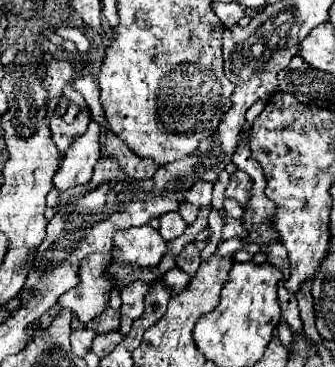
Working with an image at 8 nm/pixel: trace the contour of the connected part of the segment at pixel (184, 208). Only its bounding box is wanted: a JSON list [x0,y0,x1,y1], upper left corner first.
[178,201,200,223]

